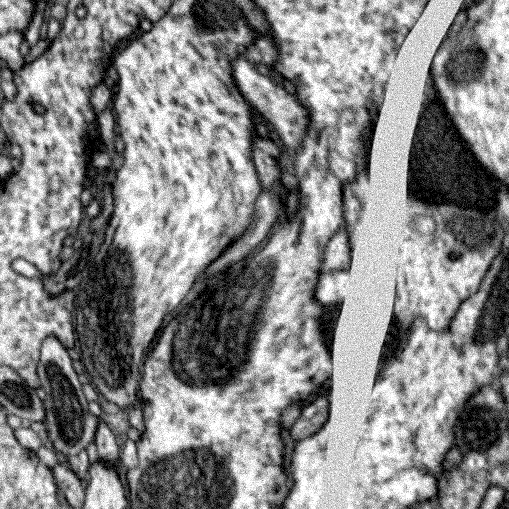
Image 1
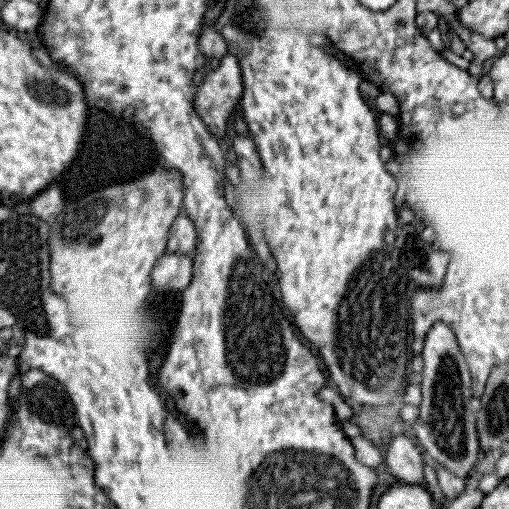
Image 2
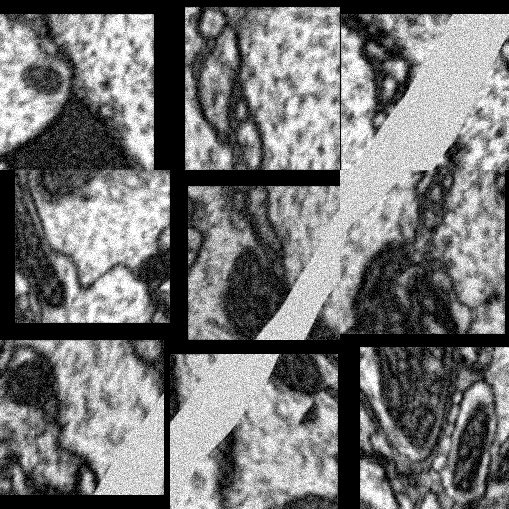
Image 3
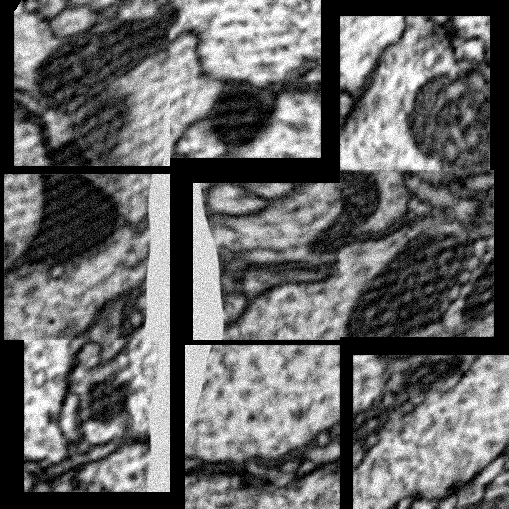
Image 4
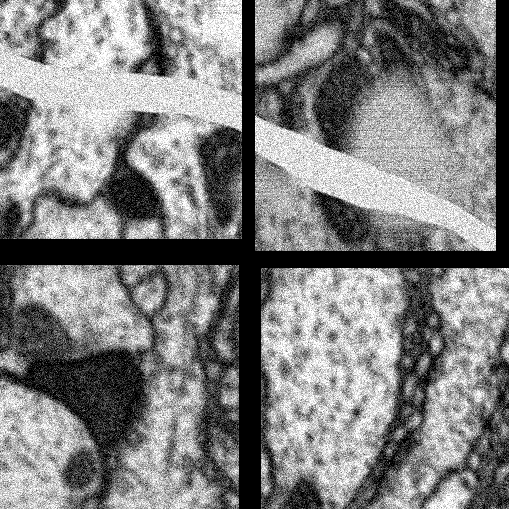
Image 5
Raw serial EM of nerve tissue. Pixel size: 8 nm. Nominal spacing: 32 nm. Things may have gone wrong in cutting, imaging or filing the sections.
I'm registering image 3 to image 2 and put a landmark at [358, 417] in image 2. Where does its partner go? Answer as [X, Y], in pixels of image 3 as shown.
[404, 470]

